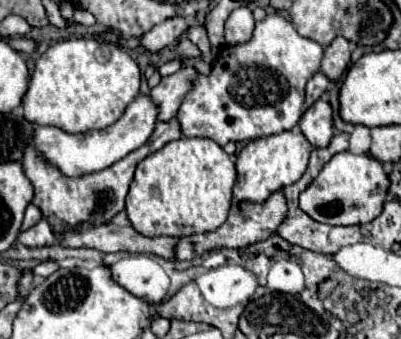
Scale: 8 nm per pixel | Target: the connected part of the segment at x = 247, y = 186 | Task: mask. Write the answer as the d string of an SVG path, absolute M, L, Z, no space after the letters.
M286 130L280 134L250 140L242 152L236 156L238 180L234 184L234 198L240 202L264 202L276 190L300 180L308 166L308 156L312 144L304 138L300 130Z

